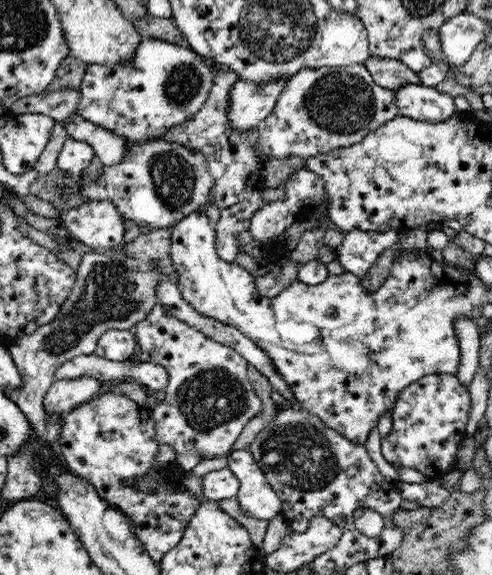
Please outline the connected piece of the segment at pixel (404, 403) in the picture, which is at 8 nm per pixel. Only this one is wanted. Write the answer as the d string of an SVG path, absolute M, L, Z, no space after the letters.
M430 374L409 383L392 408L392 431L381 438L382 455L392 466L414 469L428 479L451 472L454 458L467 436L470 392L456 374Z

